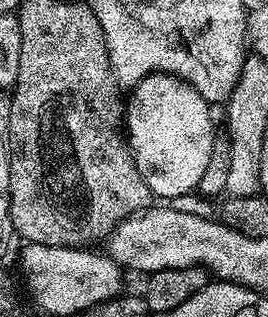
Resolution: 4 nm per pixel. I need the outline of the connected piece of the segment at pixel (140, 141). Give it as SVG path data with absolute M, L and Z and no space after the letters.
M153 72L151 76L143 76L131 89L132 97L126 100L126 139L132 149L132 157L146 182L153 197L164 202L176 202L179 196L187 192L196 192L202 182L202 174L206 174L206 165L212 153L212 116L208 101L198 94L184 80L177 76L168 76L164 72Z

